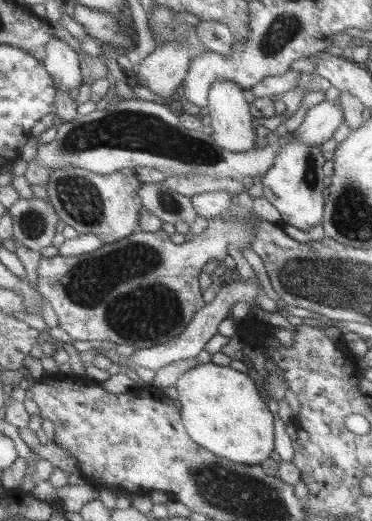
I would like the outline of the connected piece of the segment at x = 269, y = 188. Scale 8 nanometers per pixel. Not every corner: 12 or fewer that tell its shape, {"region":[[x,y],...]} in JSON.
{"region":[[292,138],[262,178],[282,224],[323,222],[320,146]]}

